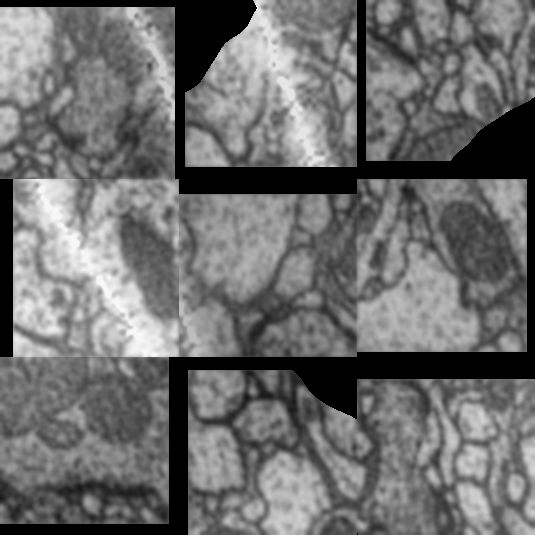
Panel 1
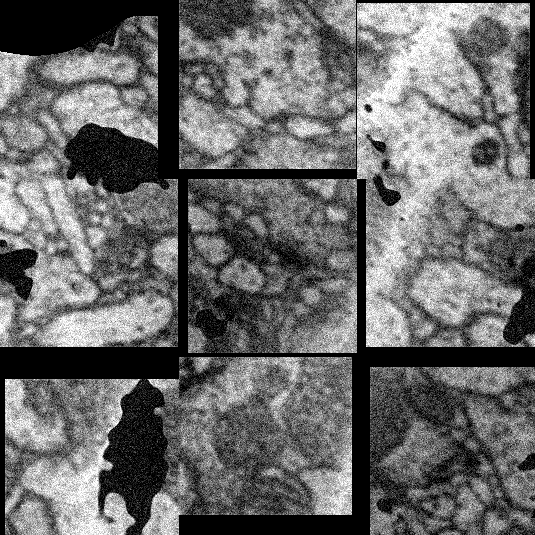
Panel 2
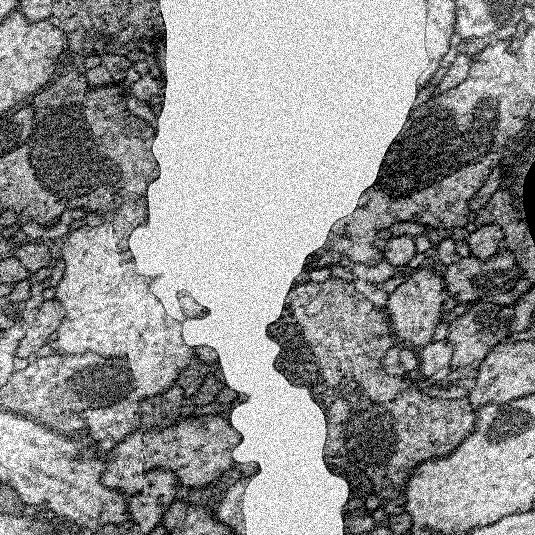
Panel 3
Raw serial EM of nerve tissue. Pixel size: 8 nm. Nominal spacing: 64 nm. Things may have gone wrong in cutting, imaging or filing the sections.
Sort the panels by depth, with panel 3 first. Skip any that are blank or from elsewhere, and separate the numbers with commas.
3, 2, 1

